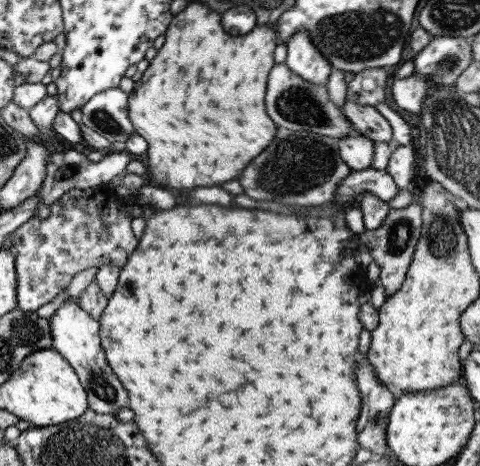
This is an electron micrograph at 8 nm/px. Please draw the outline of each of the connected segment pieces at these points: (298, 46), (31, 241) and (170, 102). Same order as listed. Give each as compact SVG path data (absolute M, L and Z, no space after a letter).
M298 31L287 40L286 46L285 66L308 82L325 86L333 68L311 43L308 32Z
M108 184L69 190L51 204L48 217L42 219L35 215L29 218L8 237L14 243L15 250L17 308L22 311L37 311L68 288L78 273L90 268L96 267L99 270L105 264L113 264L122 269L127 256L130 256L139 243L130 227L132 219L133 217L122 209L120 196Z
M190 4L184 12L176 14L166 42L149 62L144 75L129 92L128 112L135 132L148 143L146 179L158 186L190 190L196 186L216 186L234 180L250 160L276 136L276 124L266 114L264 94L266 80L274 66L274 48L279 43L272 24L258 25L244 36L230 36L224 32L220 12L206 4Z

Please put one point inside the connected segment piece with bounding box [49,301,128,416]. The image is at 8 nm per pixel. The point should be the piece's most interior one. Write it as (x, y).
(75, 335)

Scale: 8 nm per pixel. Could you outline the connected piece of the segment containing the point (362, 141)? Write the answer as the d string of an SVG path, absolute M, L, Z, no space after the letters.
M350 134L338 141L342 160L354 171L366 170L374 160L374 141L364 135Z

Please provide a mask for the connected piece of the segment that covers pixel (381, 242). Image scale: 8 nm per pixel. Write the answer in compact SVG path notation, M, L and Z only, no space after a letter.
M420 201L413 202L406 208L390 209L384 222L375 229L366 229L360 236L360 243L369 248L373 259L380 267L380 276L378 285L383 286L387 296L396 294L402 284L405 282L414 251L416 250L423 225L421 215L422 206Z

